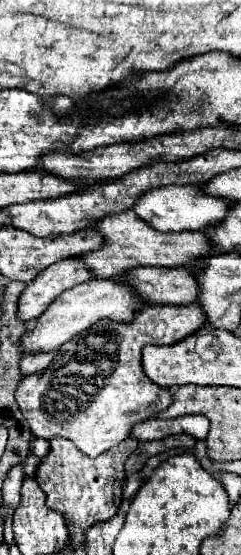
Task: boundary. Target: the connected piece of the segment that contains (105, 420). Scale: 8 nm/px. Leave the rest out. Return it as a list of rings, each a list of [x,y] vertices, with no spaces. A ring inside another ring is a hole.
[[[196,303],[188,307],[186,305],[150,305],[148,311],[142,309],[140,313],[136,313],[134,321],[128,325],[108,321],[108,319],[94,323],[90,329],[86,329],[84,335],[78,335],[76,339],[64,343],[58,355],[54,357],[54,361],[42,373],[26,375],[20,387],[16,389],[16,401],[20,405],[22,415],[28,421],[30,431],[34,433],[34,437],[42,437],[42,439],[52,439],[54,435],[66,437],[90,457],[98,457],[110,447],[122,443],[124,439],[130,437],[130,431],[136,423],[142,423],[172,405],[170,391],[150,383],[150,379],[144,377],[142,347],[144,345],[174,345],[202,327],[204,327],[204,311],[200,311]]]

